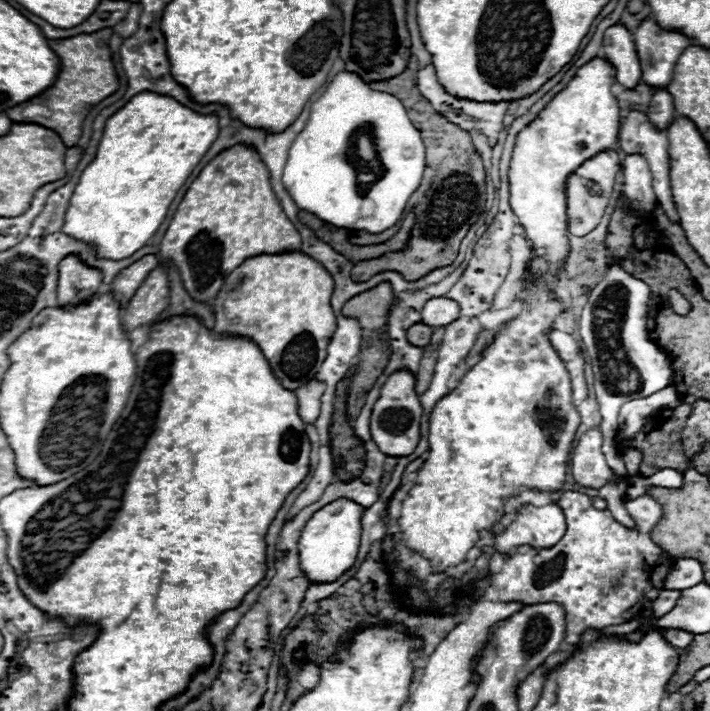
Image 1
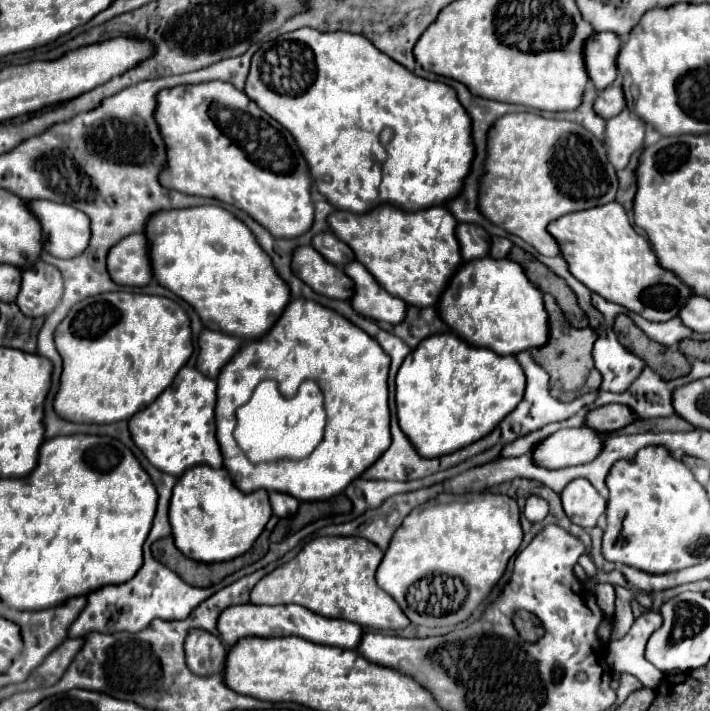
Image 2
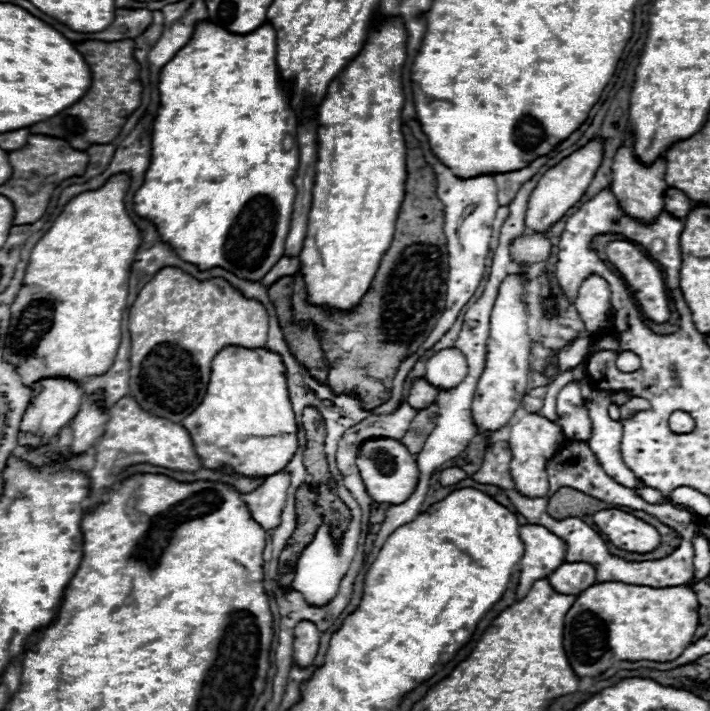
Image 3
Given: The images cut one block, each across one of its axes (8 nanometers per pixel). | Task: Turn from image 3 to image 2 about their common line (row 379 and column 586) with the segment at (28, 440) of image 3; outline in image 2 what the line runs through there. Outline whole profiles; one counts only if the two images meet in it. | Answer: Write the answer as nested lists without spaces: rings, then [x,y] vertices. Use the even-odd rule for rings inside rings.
[[[600,32],[588,38],[588,46],[584,48],[586,54],[586,66],[588,66],[588,76],[594,82],[598,90],[604,90],[610,86],[616,76],[616,56],[620,50],[620,38],[612,32]]]

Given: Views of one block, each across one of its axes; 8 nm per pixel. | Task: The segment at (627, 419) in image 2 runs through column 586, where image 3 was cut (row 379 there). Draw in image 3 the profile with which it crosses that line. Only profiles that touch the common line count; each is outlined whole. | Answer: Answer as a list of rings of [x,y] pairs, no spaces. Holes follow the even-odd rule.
[[[416,378],[408,390],[408,404],[416,410],[428,408],[438,396],[438,388],[432,386],[426,378]]]

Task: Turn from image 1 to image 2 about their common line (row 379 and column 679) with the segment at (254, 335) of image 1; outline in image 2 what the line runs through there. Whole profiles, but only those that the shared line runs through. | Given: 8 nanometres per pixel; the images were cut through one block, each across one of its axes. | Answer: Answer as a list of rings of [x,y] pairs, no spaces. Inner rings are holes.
[[[618,202],[584,212],[572,212],[558,218],[548,228],[560,244],[568,268],[580,282],[584,282],[584,286],[596,290],[602,298],[628,308],[630,312],[642,314],[646,310],[646,320],[668,322],[678,316],[688,298],[694,296],[694,290],[688,284],[658,264],[648,238],[634,230],[634,224],[630,224],[626,210]]]

